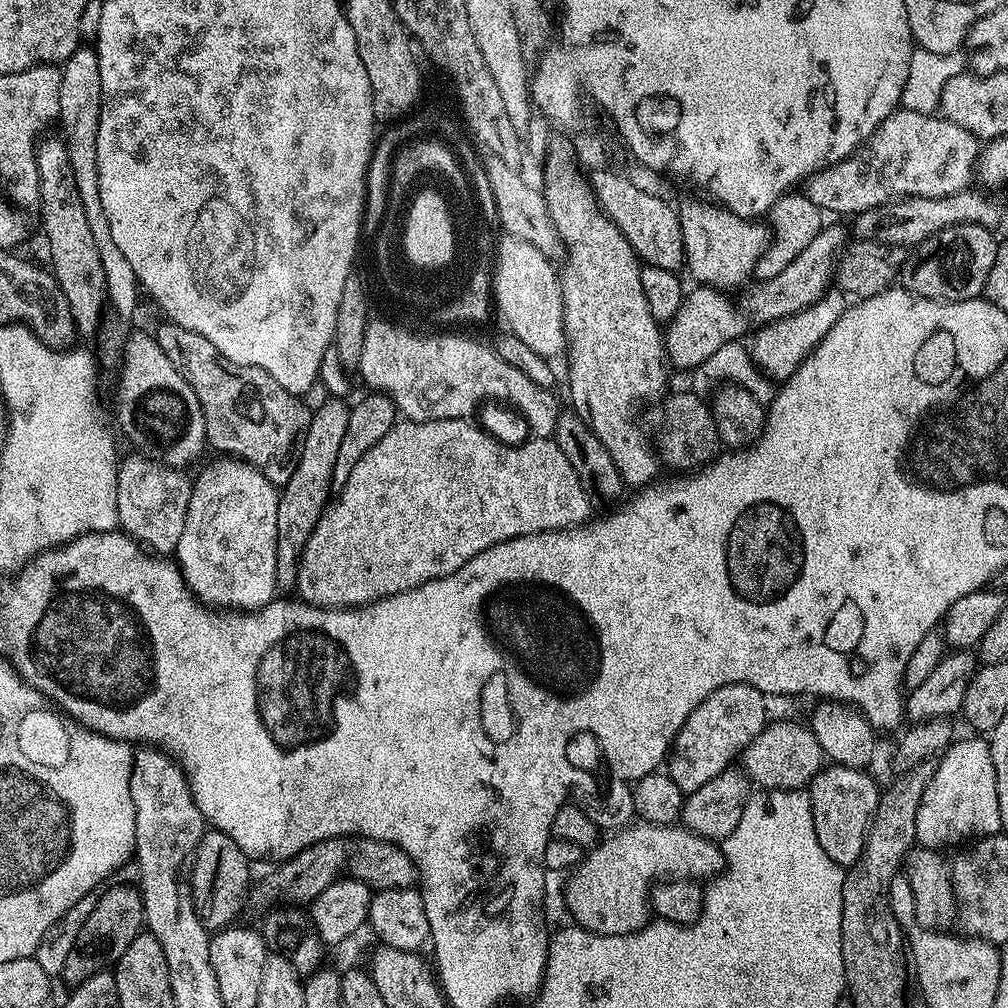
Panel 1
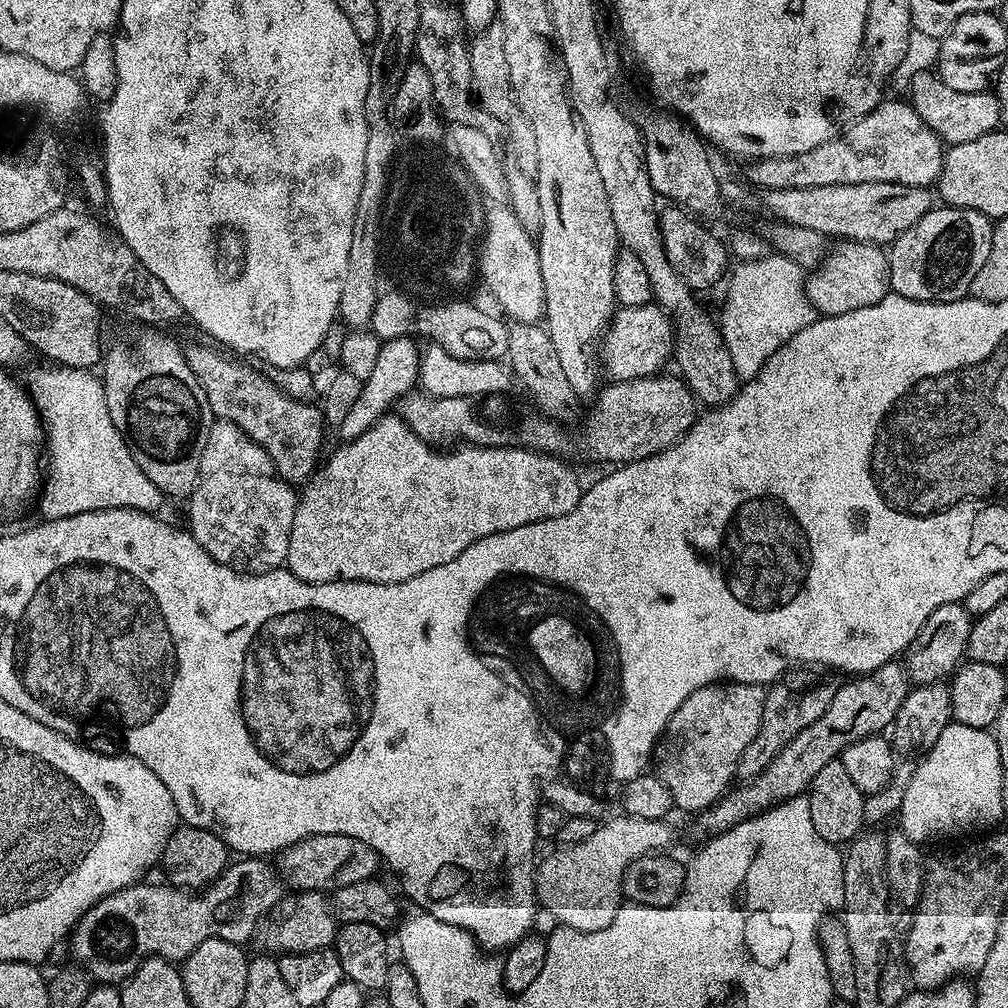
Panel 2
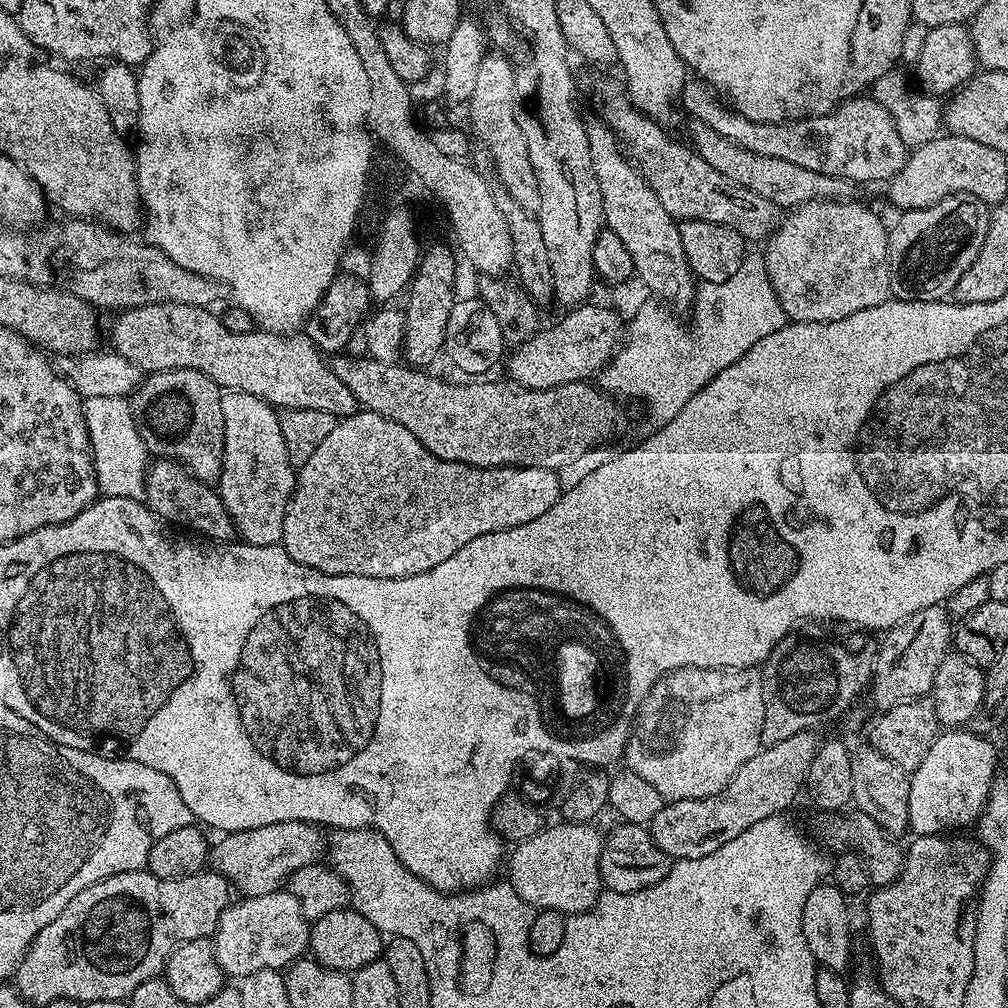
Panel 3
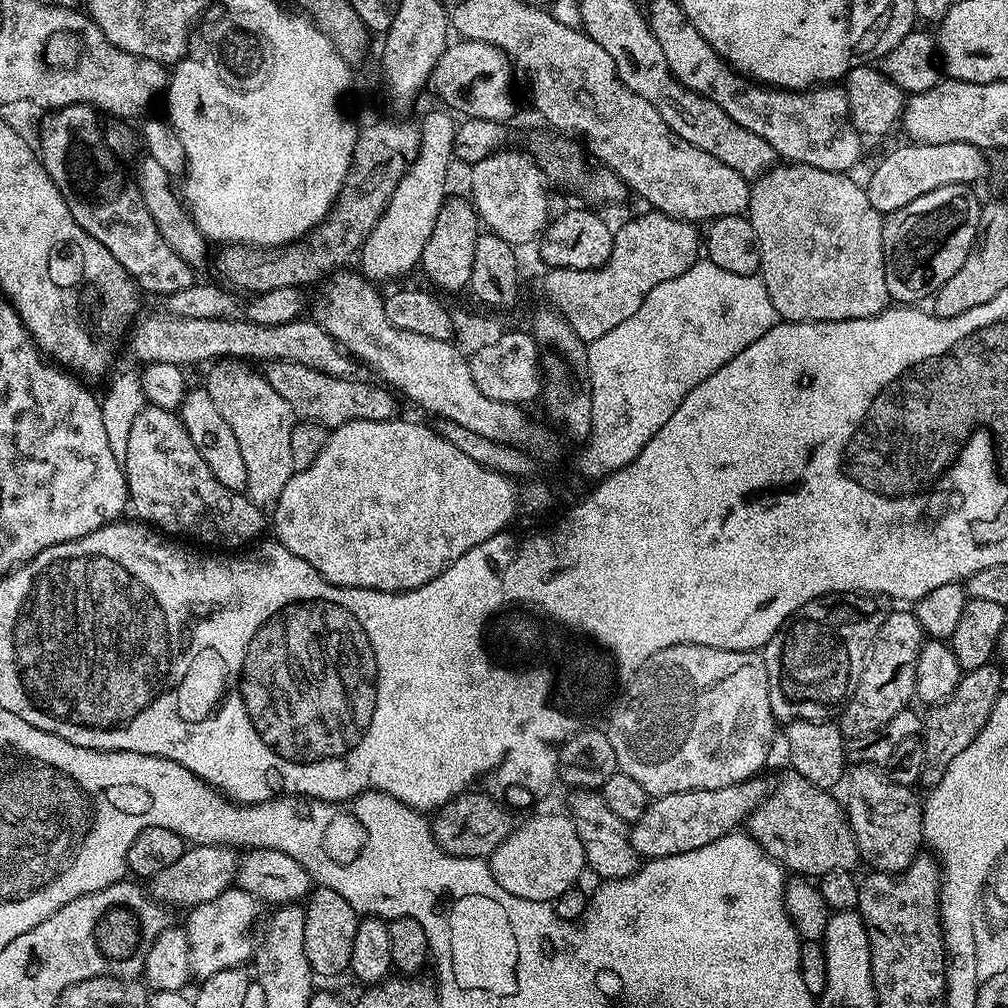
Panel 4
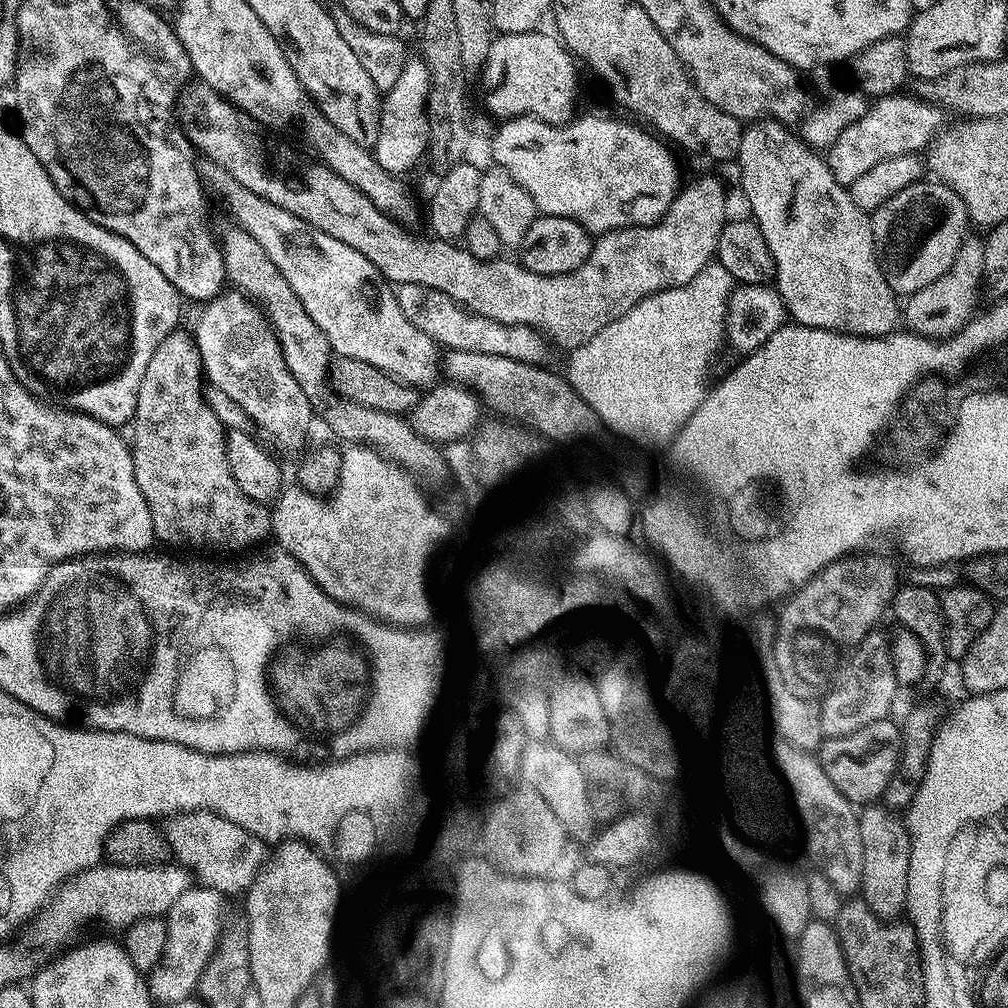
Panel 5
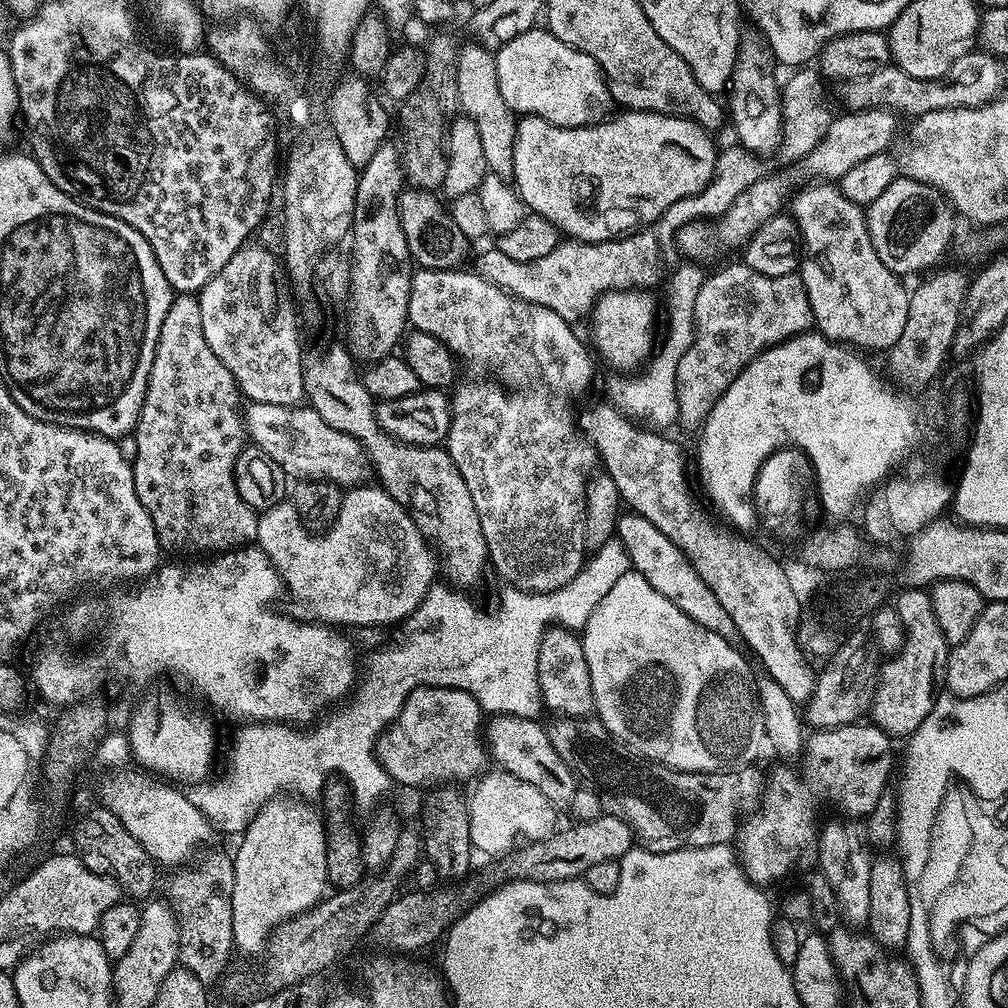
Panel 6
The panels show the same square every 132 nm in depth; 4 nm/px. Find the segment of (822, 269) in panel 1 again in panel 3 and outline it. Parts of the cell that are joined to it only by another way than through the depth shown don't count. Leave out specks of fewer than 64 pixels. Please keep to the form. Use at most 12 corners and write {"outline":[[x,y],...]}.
{"outline":[[585,302],[506,360],[517,388],[600,373],[626,324]]}

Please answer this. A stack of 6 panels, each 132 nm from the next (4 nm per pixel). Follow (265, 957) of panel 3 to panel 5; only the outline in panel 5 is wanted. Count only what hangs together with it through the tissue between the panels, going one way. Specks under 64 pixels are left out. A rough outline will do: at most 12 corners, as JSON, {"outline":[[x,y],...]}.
{"outline":[[189,886],[162,920],[147,994],[170,1006],[197,991],[218,936],[221,893]]}

